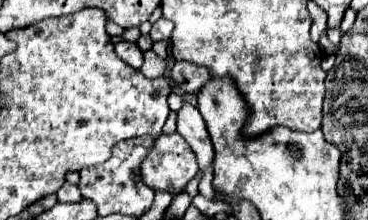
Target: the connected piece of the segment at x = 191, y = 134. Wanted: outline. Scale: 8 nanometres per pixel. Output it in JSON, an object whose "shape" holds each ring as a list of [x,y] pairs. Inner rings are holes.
{"shape":[[[183,101],[181,109],[177,113],[177,131],[185,137],[185,141],[195,151],[197,161],[199,161],[199,169],[203,171],[203,179],[199,183],[199,193],[203,197],[207,197],[209,201],[217,201],[215,191],[211,187],[211,179],[213,179],[211,139],[207,135],[207,129],[205,129],[205,123],[203,123],[203,117],[199,115],[199,109],[193,107],[189,101]]]}

